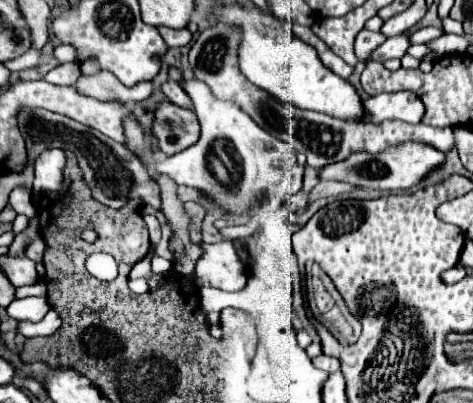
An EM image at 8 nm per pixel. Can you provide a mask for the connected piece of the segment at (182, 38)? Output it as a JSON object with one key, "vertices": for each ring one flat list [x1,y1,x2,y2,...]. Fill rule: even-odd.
{"vertices":[[158,27,162,39,166,41,168,47,184,47,192,41,192,33,188,29,182,29,182,31,174,31,174,29,168,29,168,27]]}

